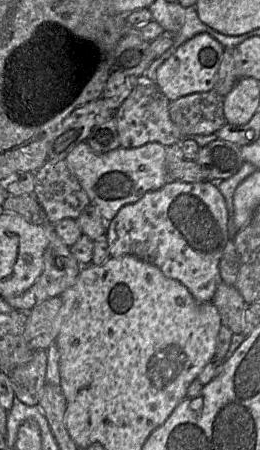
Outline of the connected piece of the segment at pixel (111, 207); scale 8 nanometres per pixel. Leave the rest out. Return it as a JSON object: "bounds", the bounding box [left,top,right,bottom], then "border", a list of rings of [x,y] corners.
{"bounds":[65,141,170,222],"border":[[[84,141],[70,151],[65,161],[87,193],[90,204],[97,207],[105,221],[110,222],[124,205],[137,202],[145,193],[158,190],[170,181],[165,158],[166,148],[157,142],[149,142],[138,148],[119,147],[96,154]]]}

